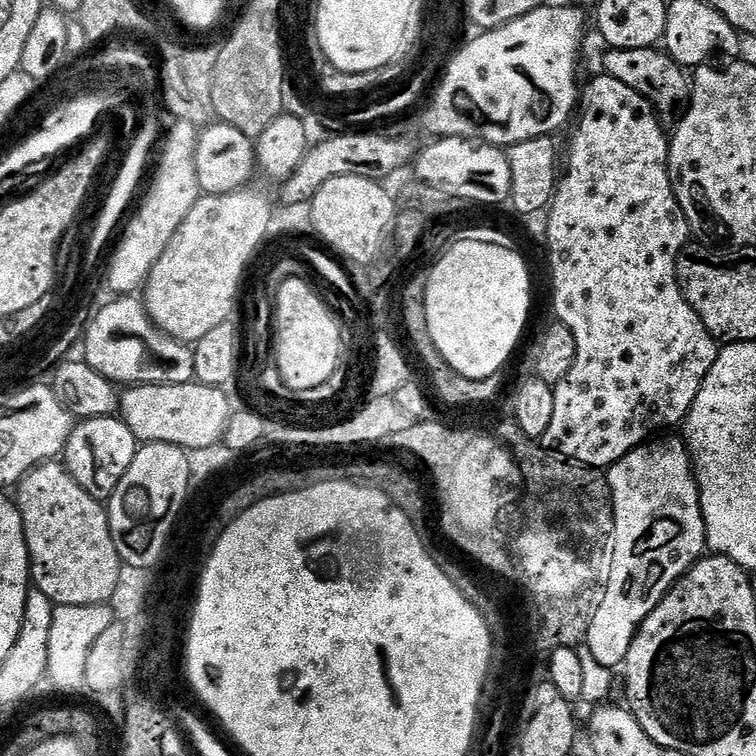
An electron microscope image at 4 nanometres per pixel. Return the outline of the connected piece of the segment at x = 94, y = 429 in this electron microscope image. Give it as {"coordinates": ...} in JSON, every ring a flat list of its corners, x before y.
{"coordinates":[[115,415,80,420,73,427,68,444,62,453,62,463,68,472,93,498,107,501,115,492,126,470,130,469,138,449,135,434]]}

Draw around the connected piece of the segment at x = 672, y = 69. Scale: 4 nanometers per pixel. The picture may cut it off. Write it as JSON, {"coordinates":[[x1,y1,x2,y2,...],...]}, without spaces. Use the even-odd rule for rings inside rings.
{"coordinates":[[608,48,605,51,603,71,610,78,618,78,630,90,638,90,642,98,646,98,656,109,661,121,675,121,685,111,686,105,692,99,692,85,690,76,685,69,674,62,668,53,655,48,639,48,626,50,625,48]]}

